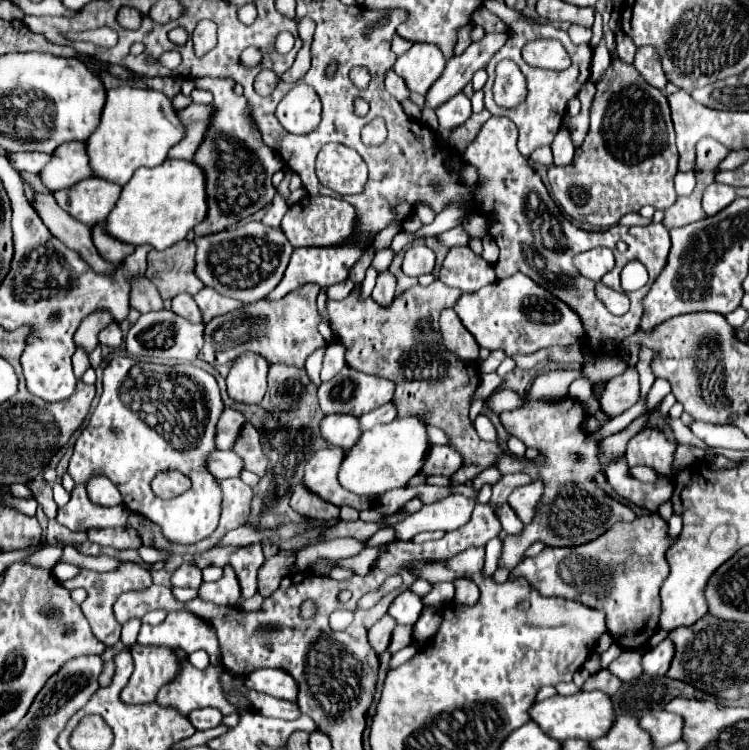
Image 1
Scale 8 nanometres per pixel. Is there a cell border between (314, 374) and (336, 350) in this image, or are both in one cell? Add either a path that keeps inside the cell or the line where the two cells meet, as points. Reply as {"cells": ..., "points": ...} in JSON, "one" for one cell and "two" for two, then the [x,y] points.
{"cells":"two","points":[[322,382],[321,372],[327,349],[326,347]]}

